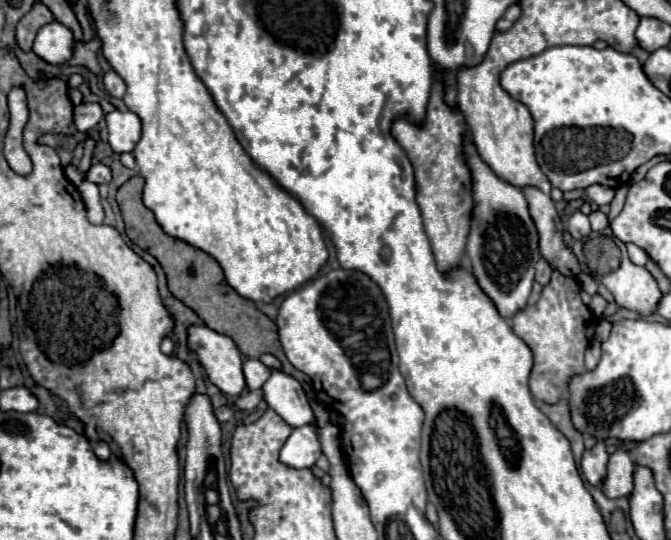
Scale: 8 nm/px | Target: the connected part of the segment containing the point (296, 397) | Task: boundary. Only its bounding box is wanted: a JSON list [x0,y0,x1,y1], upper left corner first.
[263,368,315,428]

